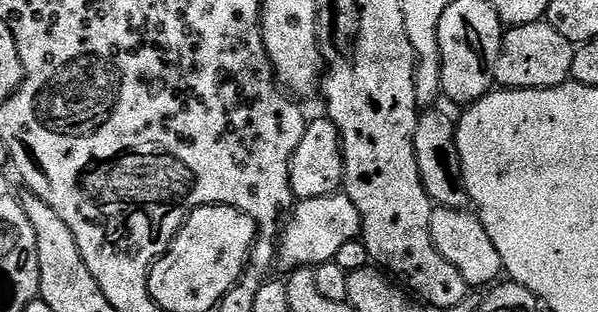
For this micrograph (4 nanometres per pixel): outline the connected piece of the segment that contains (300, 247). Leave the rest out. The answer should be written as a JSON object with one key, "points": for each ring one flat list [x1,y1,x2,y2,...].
{"points":[[344,193,325,195,324,197,312,197,301,200,295,206,281,236,278,245,277,262,283,263,286,269,297,269,300,267,315,268,319,263,329,263,334,260,336,253,340,253,343,245,348,245,348,241,358,239,362,233,362,218,360,209]]}

